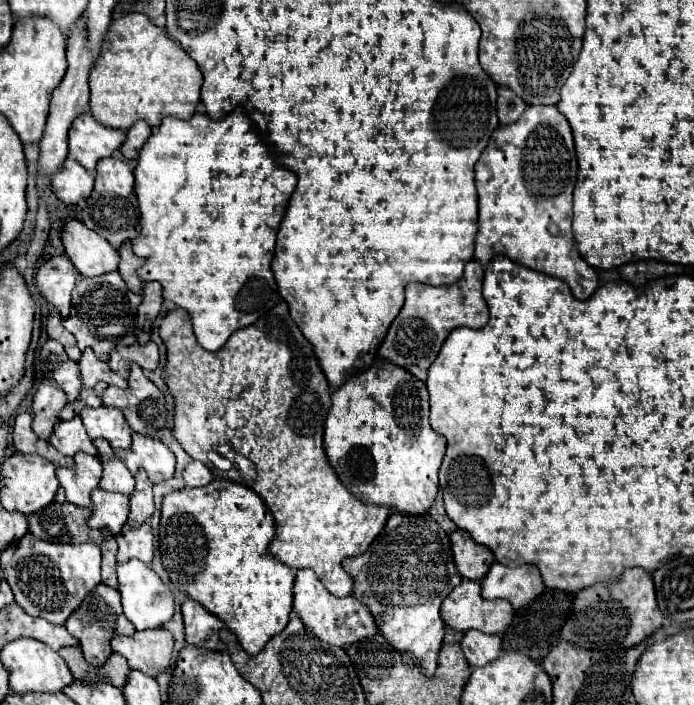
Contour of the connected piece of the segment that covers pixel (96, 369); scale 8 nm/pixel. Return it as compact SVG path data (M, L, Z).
M84 349L82 351L82 357L78 361L78 367L80 367L80 379L82 379L82 383L86 387L94 387L102 379L104 371L110 371L108 365L104 361L100 361L94 355L92 349Z

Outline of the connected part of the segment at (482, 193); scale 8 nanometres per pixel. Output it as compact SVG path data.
M530 105L522 117L512 123L512 125L500 125L490 141L488 141L488 147L482 151L478 163L476 163L476 189L478 189L478 209L480 209L480 217L478 217L478 233L476 233L476 251L474 251L474 261L480 261L482 265L492 261L494 259L494 253L496 255L504 255L508 257L510 261L516 261L528 269L534 269L534 271L542 271L546 275L552 275L552 277L558 277L562 281L568 283L572 295L580 301L586 301L596 289L598 289L598 275L596 271L578 255L578 251L574 251L574 239L572 239L572 189L574 189L574 183L576 183L576 151L574 151L574 141L572 141L572 129L566 121L566 117L556 109L556 107L540 107L540 105Z

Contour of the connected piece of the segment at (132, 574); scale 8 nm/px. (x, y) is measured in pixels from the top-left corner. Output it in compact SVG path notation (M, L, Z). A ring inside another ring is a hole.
M130 559L126 563L118 563L118 591L122 595L124 615L132 621L136 631L162 627L174 613L172 591L160 581L160 577L150 569L150 565Z

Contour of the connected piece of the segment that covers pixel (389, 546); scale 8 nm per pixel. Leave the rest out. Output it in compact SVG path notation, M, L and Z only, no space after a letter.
M392 513L368 551L344 559L342 567L354 581L352 595L370 609L384 639L396 651L410 653L422 673L432 677L446 629L440 617L440 605L462 581L452 561L446 531L428 515L410 517Z

